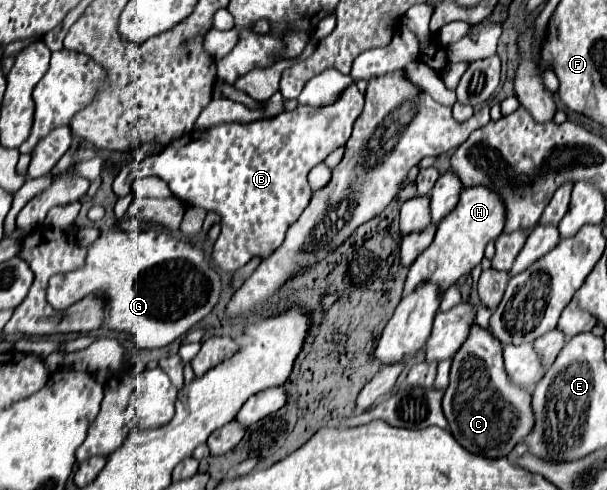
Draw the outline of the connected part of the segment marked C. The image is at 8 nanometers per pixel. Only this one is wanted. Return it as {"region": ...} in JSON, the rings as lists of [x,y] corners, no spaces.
{"region":[[[473,323],[467,341],[451,363],[449,387],[443,397],[449,431],[467,451],[485,457],[507,457],[513,445],[531,431],[531,393],[507,379],[501,349],[501,343],[487,329]]]}

